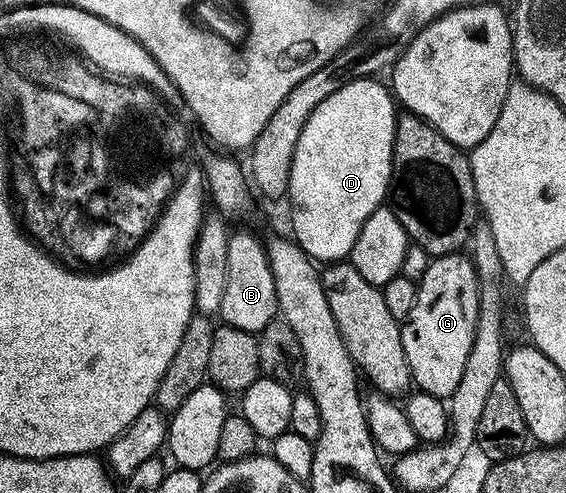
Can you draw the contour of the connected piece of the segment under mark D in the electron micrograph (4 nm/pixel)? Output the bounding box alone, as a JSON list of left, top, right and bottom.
[290,78,396,262]

